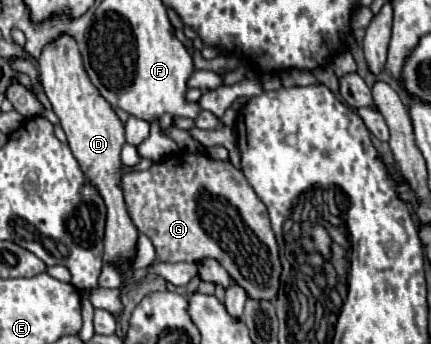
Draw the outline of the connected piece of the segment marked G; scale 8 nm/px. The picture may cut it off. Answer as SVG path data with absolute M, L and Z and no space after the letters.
M178 152L144 172L122 176L120 184L134 226L152 240L160 262L216 258L250 298L276 300L282 266L268 210L230 160Z

